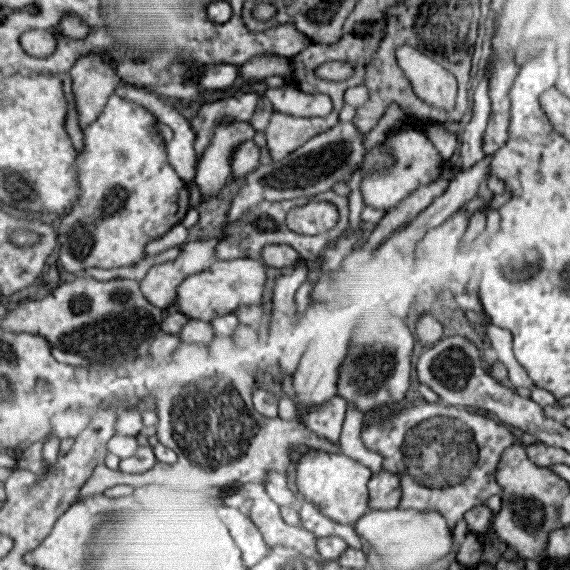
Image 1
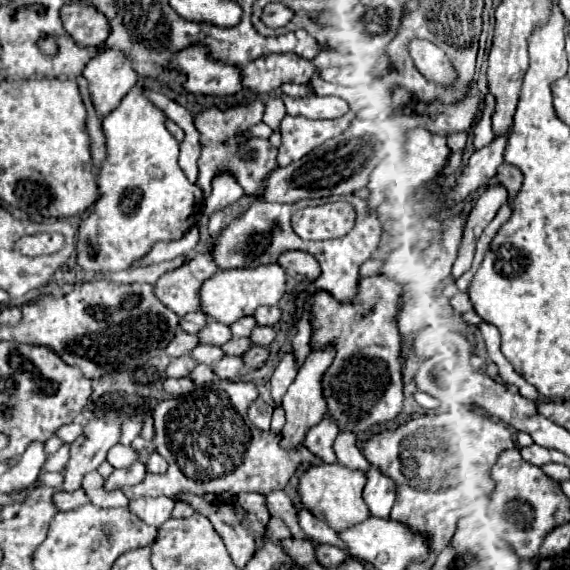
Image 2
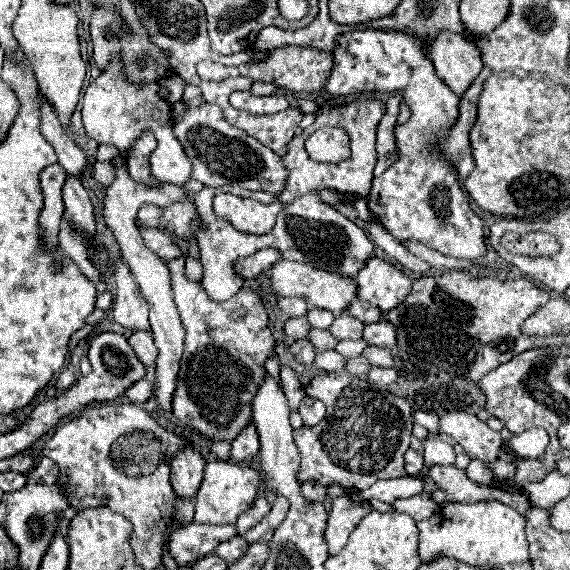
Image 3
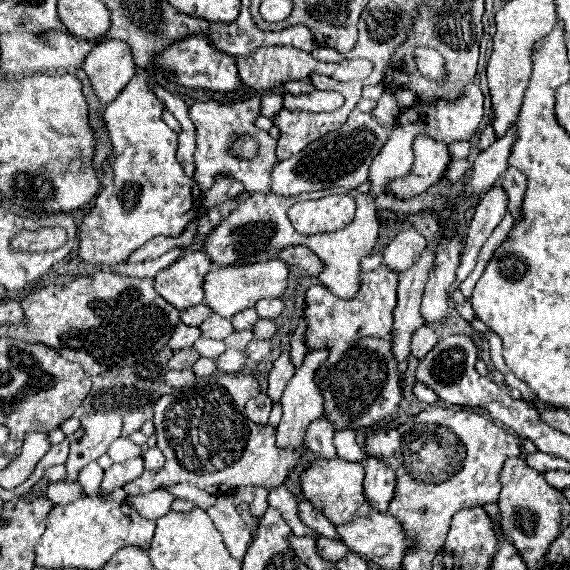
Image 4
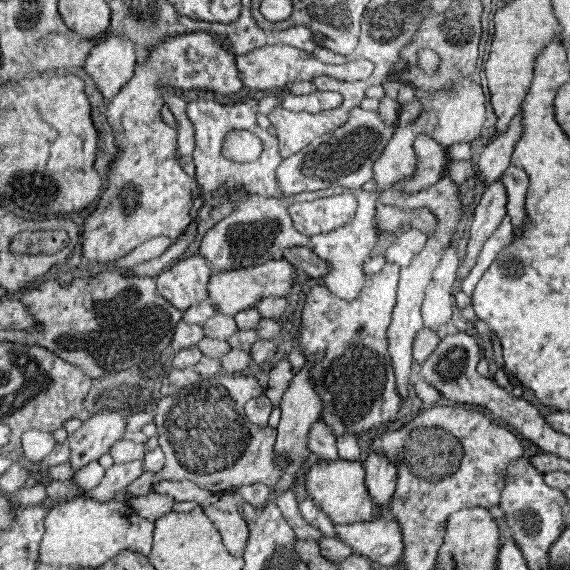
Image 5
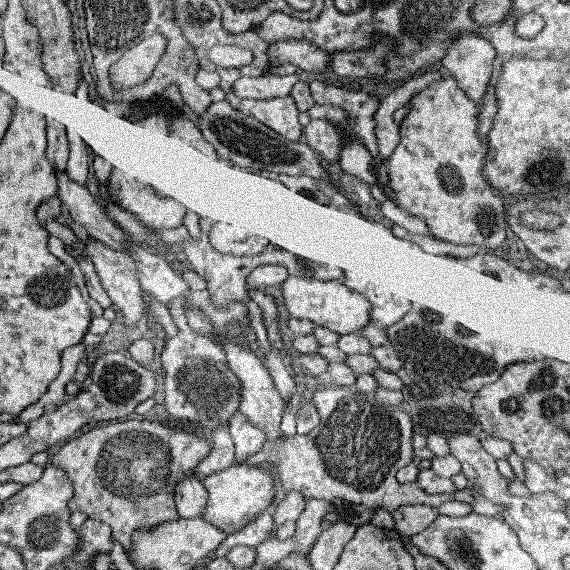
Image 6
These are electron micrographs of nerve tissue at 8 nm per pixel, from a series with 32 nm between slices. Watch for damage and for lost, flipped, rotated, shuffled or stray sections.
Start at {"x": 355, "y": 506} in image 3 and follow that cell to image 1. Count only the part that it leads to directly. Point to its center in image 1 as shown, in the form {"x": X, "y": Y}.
{"x": 246, "y": 535}

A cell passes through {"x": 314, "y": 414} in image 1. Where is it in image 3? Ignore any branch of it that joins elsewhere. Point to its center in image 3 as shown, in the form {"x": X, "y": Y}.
{"x": 246, "y": 446}

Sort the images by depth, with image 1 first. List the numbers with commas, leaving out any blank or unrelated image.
1, 6, 2, 4, 5, 3

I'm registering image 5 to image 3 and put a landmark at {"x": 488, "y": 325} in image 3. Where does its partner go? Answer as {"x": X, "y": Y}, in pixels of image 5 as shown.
{"x": 81, "y": 325}

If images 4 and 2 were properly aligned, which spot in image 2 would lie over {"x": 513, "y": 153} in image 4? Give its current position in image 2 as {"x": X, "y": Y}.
{"x": 511, "y": 147}

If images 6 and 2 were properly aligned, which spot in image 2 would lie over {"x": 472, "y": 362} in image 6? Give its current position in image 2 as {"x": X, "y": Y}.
{"x": 89, "y": 343}

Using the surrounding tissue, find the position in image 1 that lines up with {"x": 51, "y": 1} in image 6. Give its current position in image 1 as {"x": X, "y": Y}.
{"x": 510, "y": 7}

